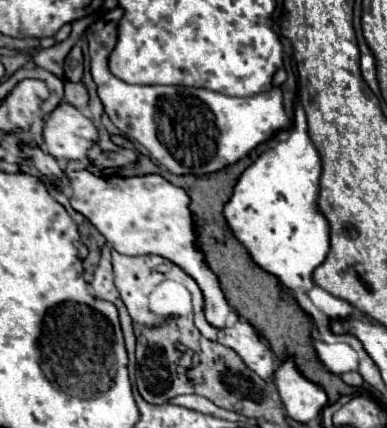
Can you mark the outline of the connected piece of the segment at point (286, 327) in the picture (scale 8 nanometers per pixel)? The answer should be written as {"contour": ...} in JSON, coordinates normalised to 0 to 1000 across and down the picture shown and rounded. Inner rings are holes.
{"contour":[[[628,369],[618,374],[612,383],[571,397],[571,402],[550,402],[550,407],[535,407],[535,411],[504,411],[504,407],[478,407],[478,411],[452,411],[442,402],[432,402],[426,393],[416,393],[416,411],[426,421],[437,421],[442,430],[473,439],[488,463],[494,463],[494,495],[499,495],[499,509],[504,509],[504,523],[509,523],[509,556],[514,556],[514,575],[530,584],[530,612],[535,621],[566,645],[566,659],[571,659],[571,673],[581,682],[581,696],[587,706],[612,724],[612,734],[623,743],[633,743],[638,752],[649,752],[695,799],[700,799],[700,818],[721,832],[721,836],[742,836],[742,832],[757,832],[762,846],[767,846],[767,860],[809,893],[819,893],[829,907],[840,907],[845,925],[850,925],[850,944],[866,944],[881,925],[902,925],[902,921],[917,921],[928,916],[922,907],[891,897],[881,888],[881,879],[850,869],[814,813],[809,813],[809,799],[804,799],[804,776],[814,766],[804,738],[793,738],[793,729],[783,729],[773,720],[773,710],[757,701],[736,701],[731,696],[731,668],[726,659],[685,636],[680,626],[669,626],[638,579],[602,551],[581,505],[576,505],[576,481],[597,467],[602,458],[602,439],[618,421],[618,411],[633,402],[633,393],[649,388],[649,369]]]}

